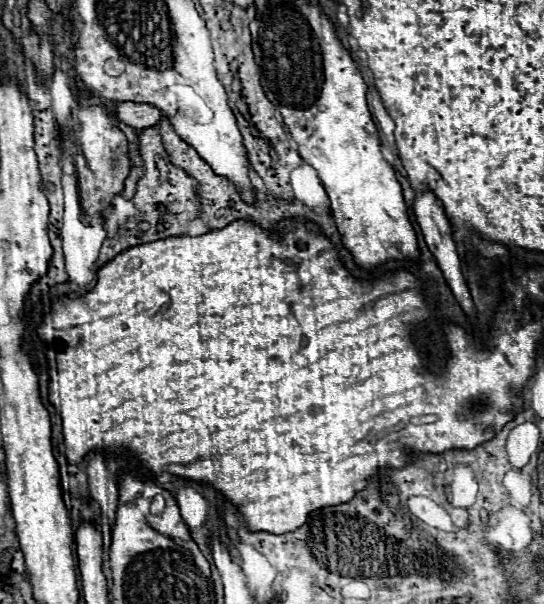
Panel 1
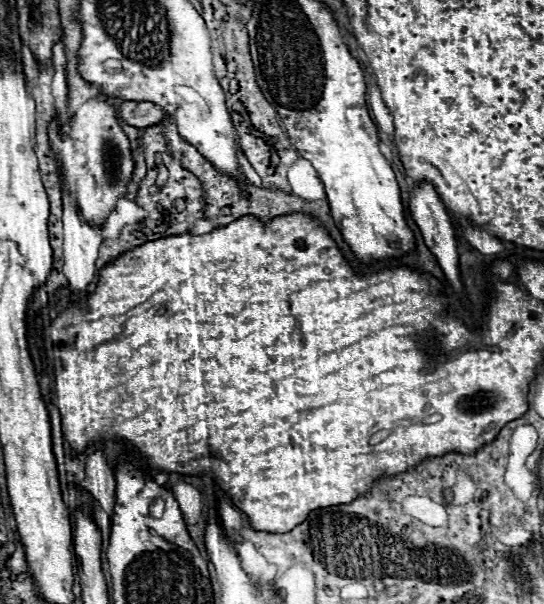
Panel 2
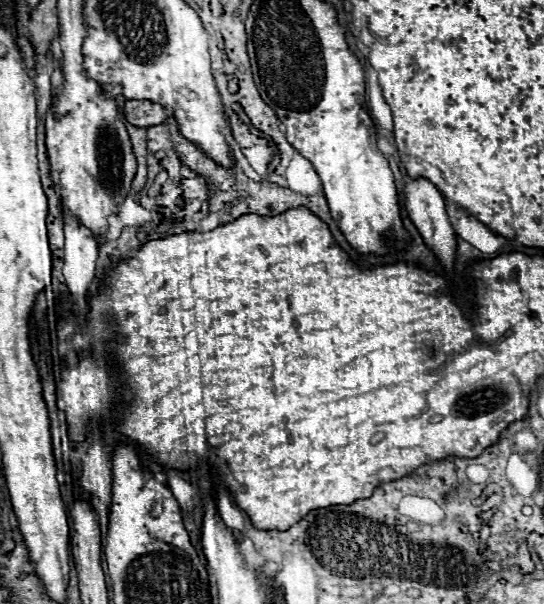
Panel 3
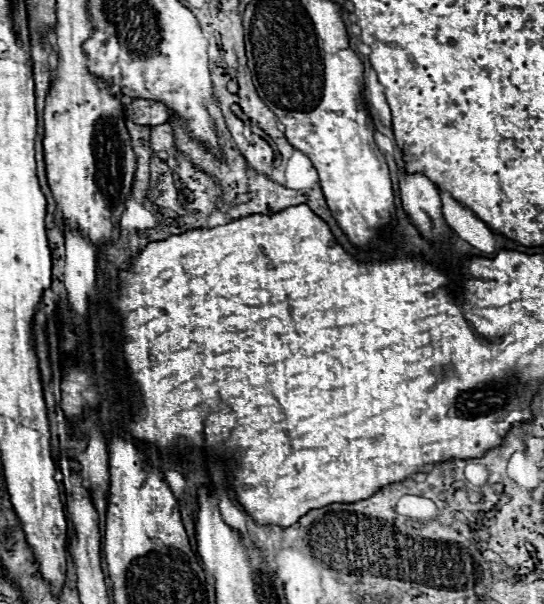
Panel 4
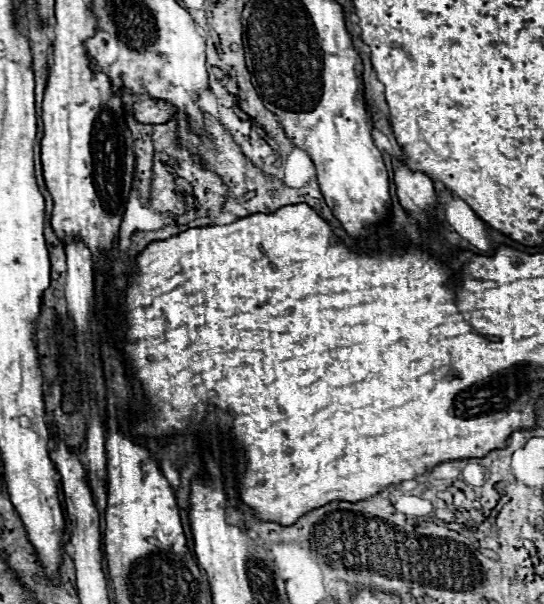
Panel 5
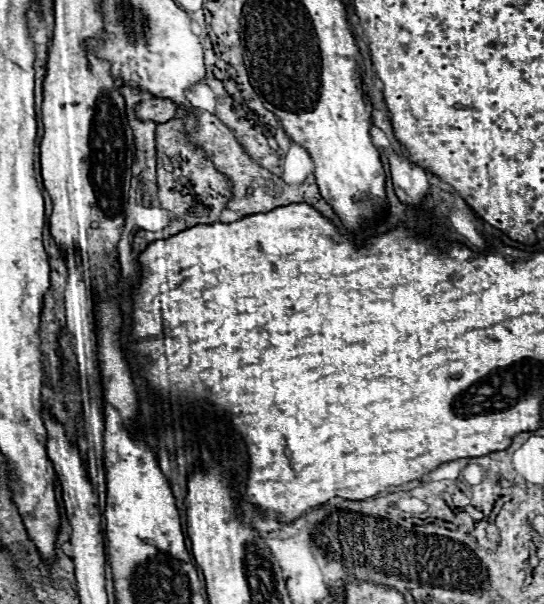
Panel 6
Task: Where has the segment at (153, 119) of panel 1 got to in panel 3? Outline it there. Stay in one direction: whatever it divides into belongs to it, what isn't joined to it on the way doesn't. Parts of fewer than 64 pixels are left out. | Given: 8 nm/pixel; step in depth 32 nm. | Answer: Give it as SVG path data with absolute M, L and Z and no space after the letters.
M128 100L122 106L122 114L128 124L148 128L148 126L158 126L164 124L168 118L168 112L150 100Z

